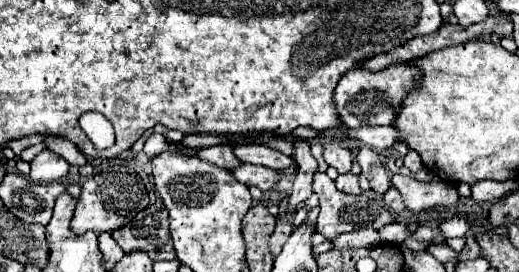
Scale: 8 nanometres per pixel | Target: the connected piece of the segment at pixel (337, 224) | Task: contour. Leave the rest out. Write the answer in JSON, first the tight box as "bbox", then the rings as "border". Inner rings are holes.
{"bbox":[313,172,397,240],"border":[[[317,172],[315,180],[313,180],[313,190],[319,196],[319,208],[321,208],[319,220],[317,220],[317,232],[323,234],[327,240],[333,240],[335,236],[339,236],[343,232],[353,232],[355,228],[361,228],[361,226],[373,226],[375,230],[381,230],[383,226],[397,222],[395,214],[391,214],[385,208],[385,202],[381,196],[377,196],[373,192],[363,192],[361,196],[343,194],[335,188],[335,182],[325,172],[323,174]]]}

